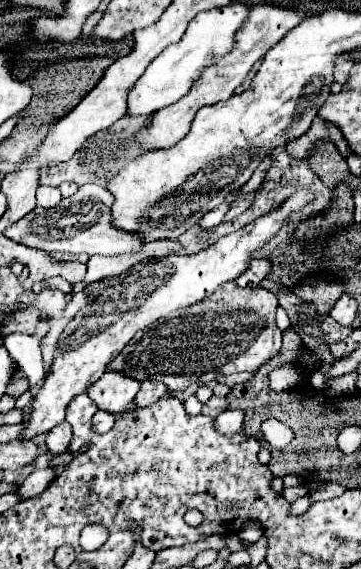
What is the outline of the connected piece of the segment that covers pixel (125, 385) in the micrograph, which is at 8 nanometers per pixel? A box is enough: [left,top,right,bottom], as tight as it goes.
[88,371,140,415]

